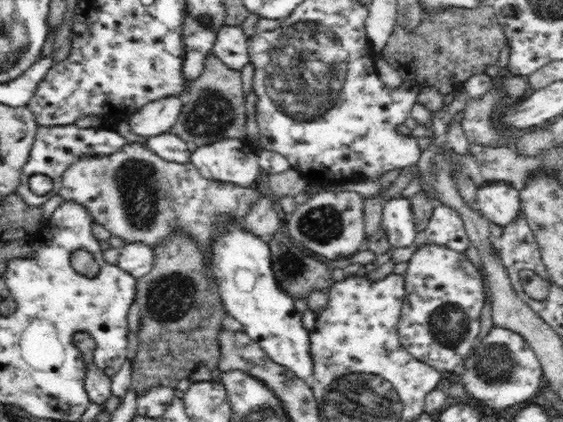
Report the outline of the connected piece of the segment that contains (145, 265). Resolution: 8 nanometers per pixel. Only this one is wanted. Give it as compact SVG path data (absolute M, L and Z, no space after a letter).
M132 242L119 248L118 266L137 280L149 274L154 265L154 250L145 242Z

